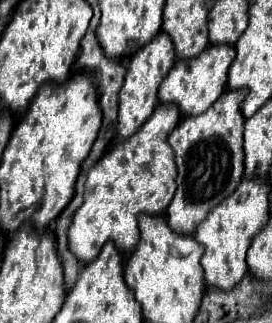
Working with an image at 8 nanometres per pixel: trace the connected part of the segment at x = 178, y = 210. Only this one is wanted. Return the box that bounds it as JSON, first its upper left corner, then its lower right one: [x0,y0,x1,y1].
[167,89,245,235]

